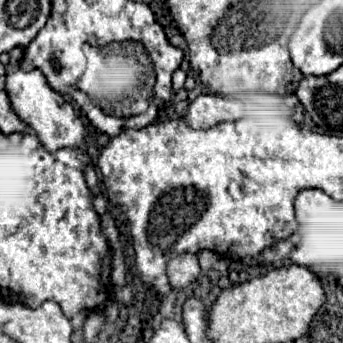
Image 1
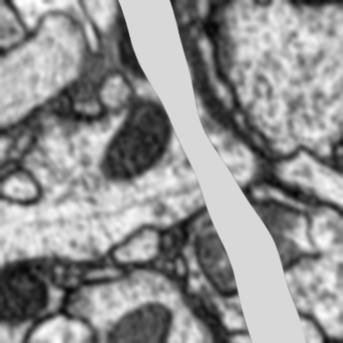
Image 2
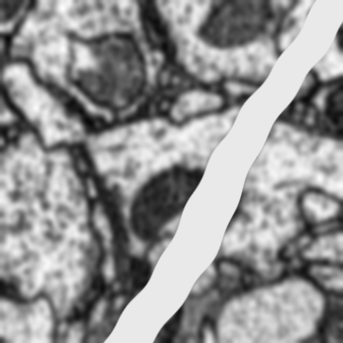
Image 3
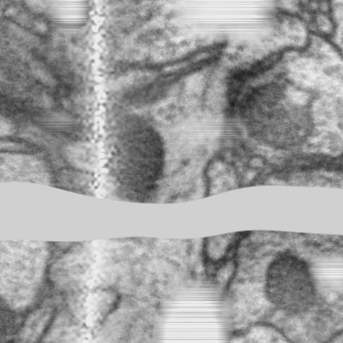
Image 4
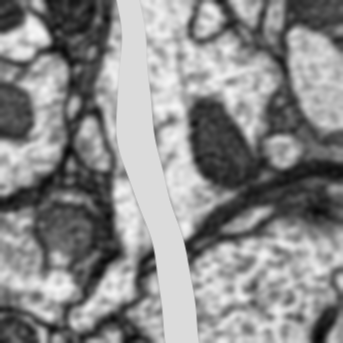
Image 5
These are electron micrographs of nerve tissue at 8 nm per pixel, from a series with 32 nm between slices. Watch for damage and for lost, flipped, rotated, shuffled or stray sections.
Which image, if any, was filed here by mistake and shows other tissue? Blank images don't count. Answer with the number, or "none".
none

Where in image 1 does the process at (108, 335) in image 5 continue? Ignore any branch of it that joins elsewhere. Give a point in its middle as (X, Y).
(0, 104)

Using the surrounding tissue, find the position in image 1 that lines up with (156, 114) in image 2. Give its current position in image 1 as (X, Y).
(153, 233)

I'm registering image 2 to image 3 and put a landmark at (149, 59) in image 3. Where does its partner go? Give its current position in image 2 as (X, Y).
(201, 277)

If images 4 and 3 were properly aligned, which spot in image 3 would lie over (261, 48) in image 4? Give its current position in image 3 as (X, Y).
(52, 106)

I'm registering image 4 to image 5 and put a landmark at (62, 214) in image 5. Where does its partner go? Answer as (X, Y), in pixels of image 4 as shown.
(276, 134)

